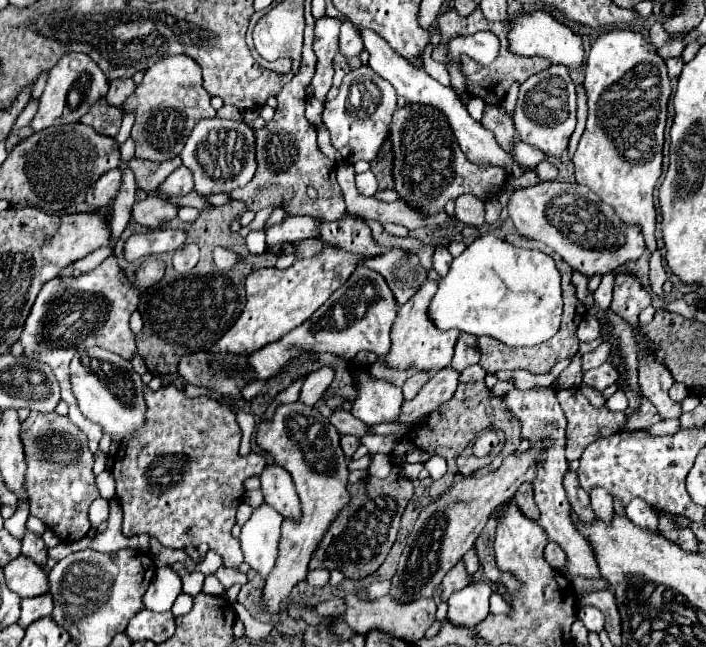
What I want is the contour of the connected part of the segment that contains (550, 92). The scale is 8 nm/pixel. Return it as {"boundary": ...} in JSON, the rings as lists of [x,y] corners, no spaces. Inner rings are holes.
{"boundary":[[[549,67],[529,77],[519,89],[513,121],[523,143],[541,149],[547,157],[559,157],[567,149],[569,137],[577,125],[577,97],[569,71],[565,71],[565,67]]]}

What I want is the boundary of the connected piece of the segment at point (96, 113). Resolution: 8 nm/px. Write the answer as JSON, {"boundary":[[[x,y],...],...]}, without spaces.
{"boundary":[[[99,99],[91,105],[91,111],[87,111],[79,123],[93,127],[97,133],[107,135],[107,137],[115,137],[119,127],[121,127],[121,119],[123,113],[115,107],[109,107],[105,103],[105,99]]]}

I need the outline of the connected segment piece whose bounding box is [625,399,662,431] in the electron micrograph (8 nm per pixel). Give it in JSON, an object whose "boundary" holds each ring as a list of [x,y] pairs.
{"boundary":[[[645,399],[645,403],[641,403],[641,411],[637,411],[637,415],[633,419],[627,419],[627,429],[643,429],[643,427],[649,427],[653,423],[662,421],[657,409],[649,403],[649,399]]]}

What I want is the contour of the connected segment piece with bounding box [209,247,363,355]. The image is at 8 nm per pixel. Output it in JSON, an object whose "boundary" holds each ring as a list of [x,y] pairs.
{"boundary":[[[323,247],[317,257],[297,259],[289,269],[255,269],[245,279],[247,303],[235,325],[209,349],[209,353],[255,353],[267,343],[279,341],[291,329],[303,325],[349,275],[361,265],[361,255],[349,255],[335,247]]]}

